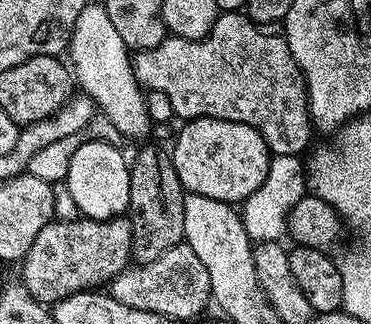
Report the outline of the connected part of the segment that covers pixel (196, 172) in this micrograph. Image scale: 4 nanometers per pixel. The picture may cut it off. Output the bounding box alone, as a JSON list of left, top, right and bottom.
[170,117,270,203]

